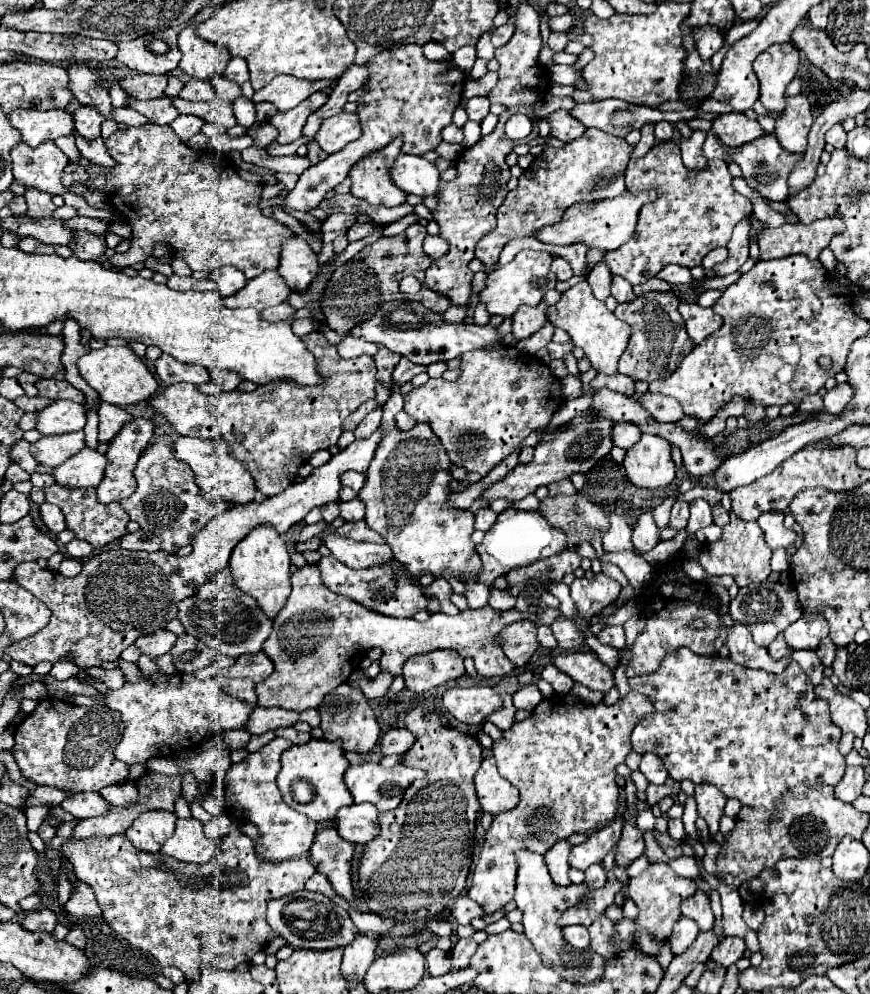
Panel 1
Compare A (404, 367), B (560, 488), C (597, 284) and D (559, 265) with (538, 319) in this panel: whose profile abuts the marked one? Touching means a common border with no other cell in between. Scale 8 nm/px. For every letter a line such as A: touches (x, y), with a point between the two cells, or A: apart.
A: apart
B: apart
C: apart
D: apart

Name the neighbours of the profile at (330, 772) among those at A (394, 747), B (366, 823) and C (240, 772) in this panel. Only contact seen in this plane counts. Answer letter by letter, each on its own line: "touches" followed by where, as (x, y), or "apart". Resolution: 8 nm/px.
A: apart
B: touches (339, 809)
C: touches (282, 795)

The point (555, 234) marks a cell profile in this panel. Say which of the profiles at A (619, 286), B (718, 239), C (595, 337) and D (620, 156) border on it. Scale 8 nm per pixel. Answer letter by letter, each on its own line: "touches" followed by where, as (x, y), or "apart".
A: apart
B: touches (638, 213)
C: apart
D: touches (576, 203)

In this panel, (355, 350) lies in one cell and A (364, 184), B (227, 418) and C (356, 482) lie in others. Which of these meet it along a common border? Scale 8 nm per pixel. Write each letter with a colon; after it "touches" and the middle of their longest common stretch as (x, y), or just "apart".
A: apart
B: touches (352, 357)
C: apart

